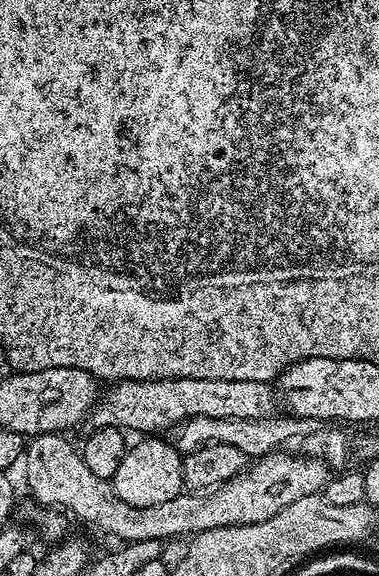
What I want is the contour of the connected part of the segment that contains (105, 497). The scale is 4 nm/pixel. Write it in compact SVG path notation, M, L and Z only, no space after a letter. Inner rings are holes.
M37 434L26 443L27 486L31 489L32 496L43 508L58 508L68 515L73 514L81 521L120 538L118 541L123 544L137 540L170 540L178 534L194 536L209 528L257 524L261 520L269 520L269 516L277 516L281 508L289 508L289 504L293 504L293 500L301 500L301 496L320 493L329 481L329 467L318 457L300 456L295 452L276 452L254 459L236 478L230 478L223 486L217 486L210 492L184 492L173 500L165 500L165 504L149 504L145 508L137 508L133 504L125 504L125 500L121 500L121 496L115 494L108 479L93 476L76 443L74 446L67 438L70 437L63 434Z

